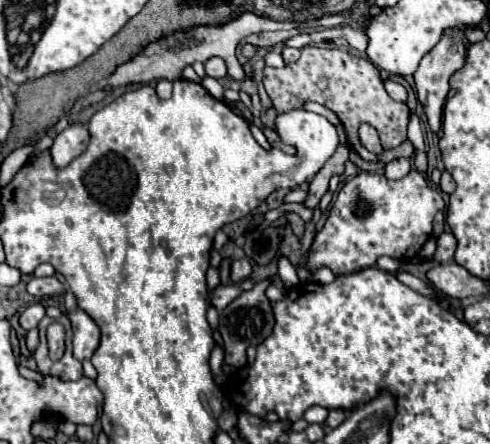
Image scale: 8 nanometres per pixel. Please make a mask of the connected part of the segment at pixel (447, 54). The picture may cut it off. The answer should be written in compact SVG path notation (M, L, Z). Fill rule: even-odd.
M450 28L448 32L444 32L442 40L420 60L420 66L414 72L416 94L418 94L418 100L424 108L424 112L426 112L428 124L434 132L438 132L440 122L442 122L442 108L444 108L444 102L446 102L446 96L448 96L448 90L450 90L448 80L456 70L460 70L464 66L464 54L466 54L464 34L458 28Z

